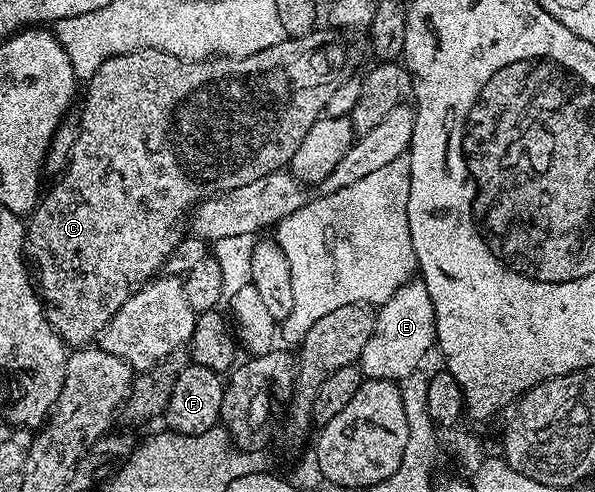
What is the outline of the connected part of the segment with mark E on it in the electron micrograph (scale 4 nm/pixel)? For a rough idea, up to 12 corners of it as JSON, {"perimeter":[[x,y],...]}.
{"perimeter":[[420,281],[375,311],[362,376],[400,382],[434,348],[435,305]]}

